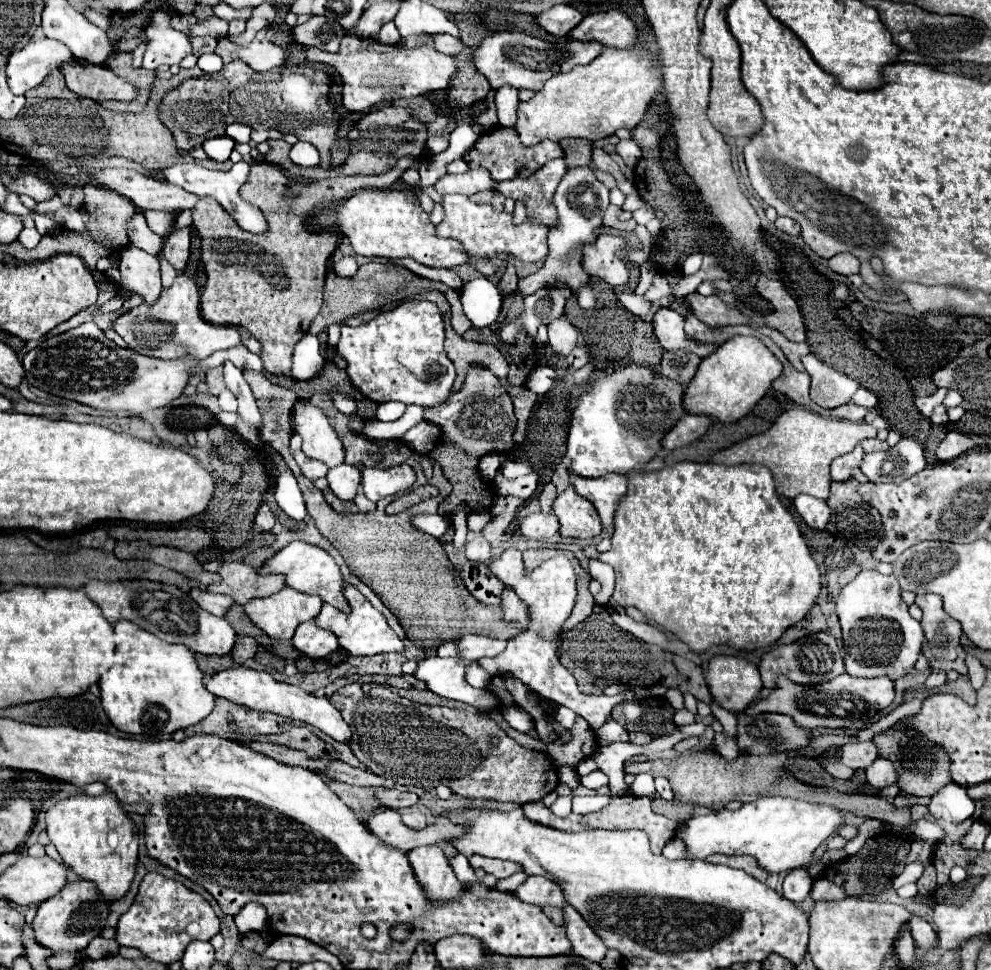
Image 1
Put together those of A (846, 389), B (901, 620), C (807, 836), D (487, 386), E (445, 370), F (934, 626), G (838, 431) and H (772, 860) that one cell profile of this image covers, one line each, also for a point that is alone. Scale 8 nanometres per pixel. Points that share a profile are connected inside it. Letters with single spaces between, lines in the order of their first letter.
A
B
C H
D
E
F
G

